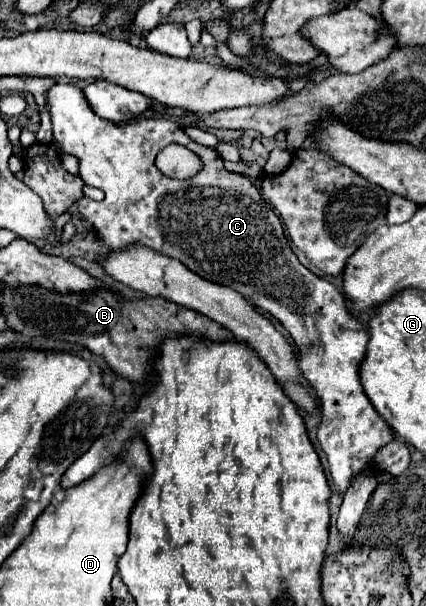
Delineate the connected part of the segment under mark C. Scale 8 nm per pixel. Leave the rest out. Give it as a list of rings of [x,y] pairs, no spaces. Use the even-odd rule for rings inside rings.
[[[64,79],[46,91],[46,103],[48,103],[50,119],[52,119],[54,139],[62,145],[64,153],[74,155],[78,159],[80,163],[78,175],[82,177],[82,181],[86,185],[102,189],[106,195],[102,201],[88,201],[86,197],[78,201],[80,213],[92,223],[100,239],[106,243],[104,249],[106,251],[122,249],[138,241],[142,245],[148,245],[152,249],[158,249],[164,255],[170,255],[182,261],[190,271],[204,277],[206,281],[232,287],[234,291],[244,295],[248,301],[252,301],[252,305],[276,317],[296,341],[300,349],[298,361],[300,361],[302,375],[308,379],[308,383],[312,385],[312,389],[322,401],[324,417],[318,427],[318,441],[322,451],[328,457],[328,469],[330,469],[336,493],[344,495],[356,475],[364,471],[372,471],[372,473],[378,471],[374,465],[376,463],[374,457],[380,451],[380,447],[388,445],[394,437],[388,423],[372,407],[360,383],[360,365],[366,353],[368,333],[346,309],[346,301],[340,295],[340,291],[326,279],[310,273],[298,261],[298,257],[288,245],[280,219],[270,209],[270,205],[262,199],[256,185],[240,173],[226,171],[222,157],[214,149],[192,141],[174,121],[150,117],[150,119],[140,119],[136,123],[114,125],[112,121],[98,117],[90,109],[84,97],[84,91]],[[170,143],[186,145],[190,151],[194,151],[202,159],[204,167],[196,177],[180,181],[180,179],[166,177],[162,171],[156,169],[154,165],[156,153]]]

